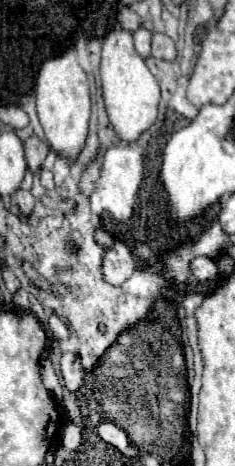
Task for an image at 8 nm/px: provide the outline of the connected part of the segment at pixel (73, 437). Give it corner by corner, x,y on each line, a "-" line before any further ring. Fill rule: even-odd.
68,422
64,424
64,430
62,430
62,446
66,450
76,450
80,446
80,428
74,424
74,422

